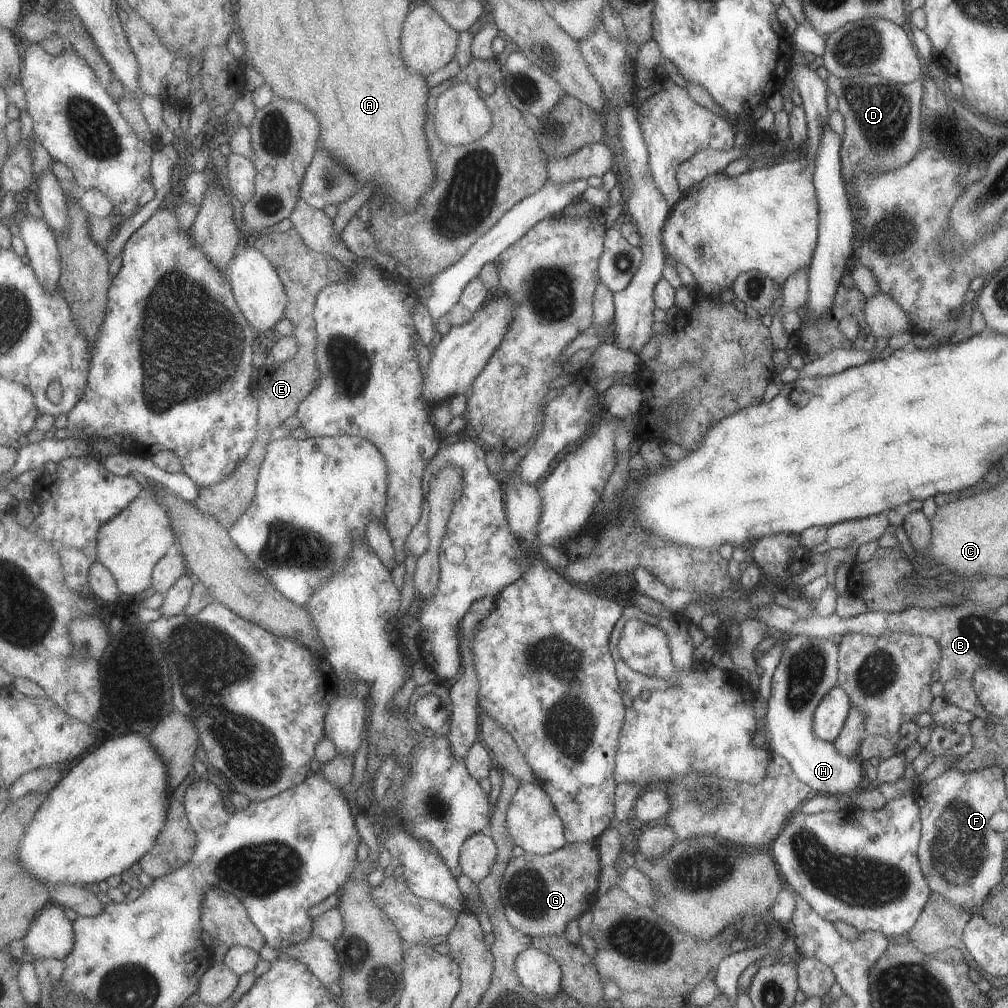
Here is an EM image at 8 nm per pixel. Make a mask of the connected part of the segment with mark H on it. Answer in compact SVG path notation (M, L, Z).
M791 635L786 637L785 649L782 650L781 660L777 663L770 682L770 696L766 700L767 748L773 755L782 756L790 764L791 770L800 781L803 781L813 794L847 795L850 799L859 789L861 770L864 763L858 757L843 757L832 743L817 738L811 730L812 714L825 693L838 682L838 645L831 637L806 637Z

